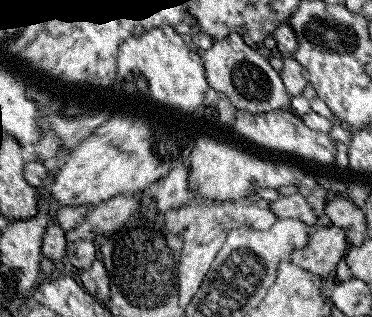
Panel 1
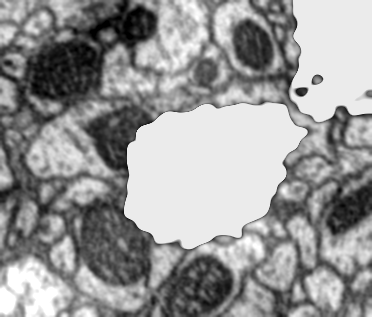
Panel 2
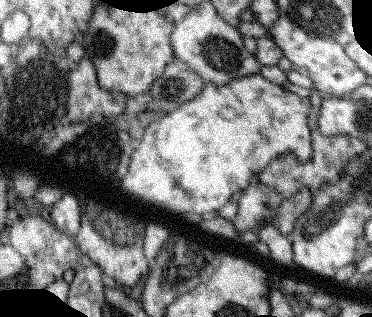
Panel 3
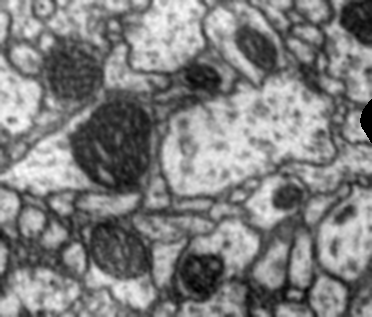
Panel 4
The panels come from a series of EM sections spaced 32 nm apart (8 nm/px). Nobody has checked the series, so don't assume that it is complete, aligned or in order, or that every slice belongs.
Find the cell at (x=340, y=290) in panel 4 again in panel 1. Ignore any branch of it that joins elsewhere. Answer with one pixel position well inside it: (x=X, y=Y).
(x=370, y=261)

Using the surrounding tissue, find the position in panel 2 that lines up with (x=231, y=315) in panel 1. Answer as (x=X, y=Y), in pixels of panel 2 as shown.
(x=197, y=316)

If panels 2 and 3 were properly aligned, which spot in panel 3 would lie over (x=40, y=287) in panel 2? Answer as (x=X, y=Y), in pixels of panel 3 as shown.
(x=45, y=245)

